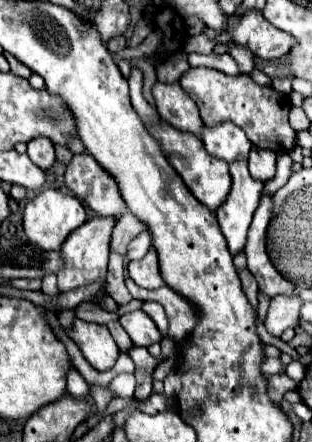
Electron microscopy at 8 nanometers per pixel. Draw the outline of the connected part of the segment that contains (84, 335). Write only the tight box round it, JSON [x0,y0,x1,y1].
[65,318,119,370]

